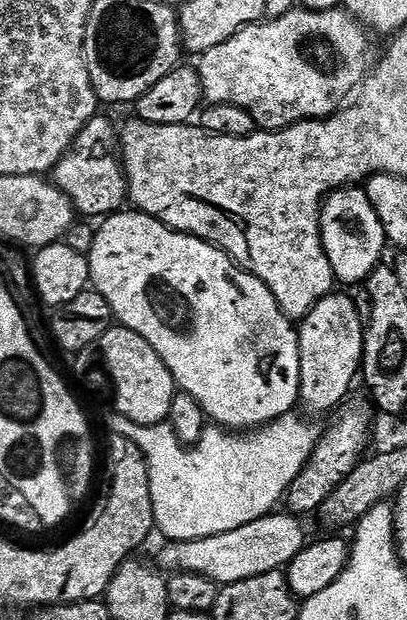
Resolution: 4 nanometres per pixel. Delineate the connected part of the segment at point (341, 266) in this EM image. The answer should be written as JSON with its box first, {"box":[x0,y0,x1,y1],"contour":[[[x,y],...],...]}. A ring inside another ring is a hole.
{"box":[319,189,388,284],"contour":[[[340,189],[332,191],[323,201],[319,212],[319,235],[323,239],[323,252],[329,257],[336,280],[342,283],[362,284],[371,276],[371,272],[380,266],[383,250],[388,250],[387,234],[369,201],[366,190]]]}

